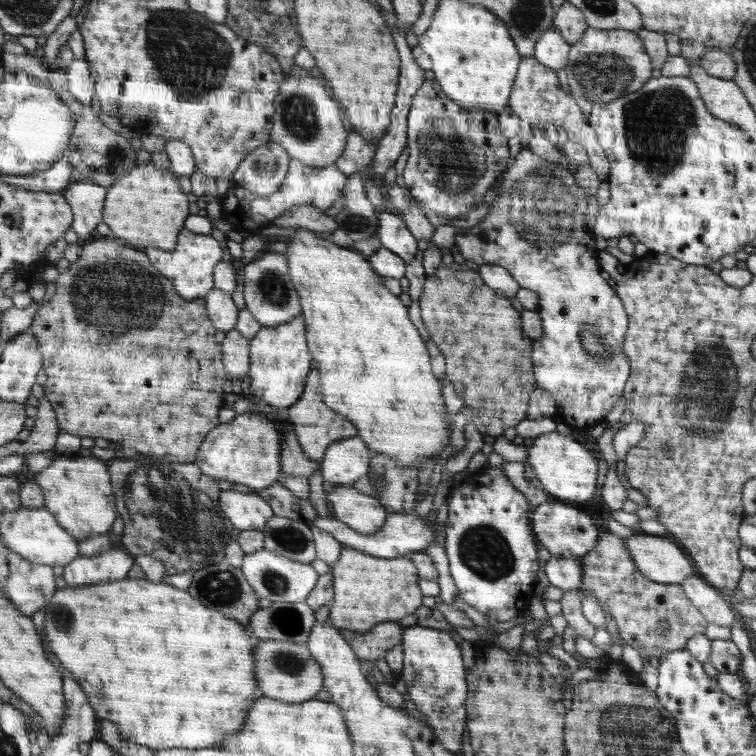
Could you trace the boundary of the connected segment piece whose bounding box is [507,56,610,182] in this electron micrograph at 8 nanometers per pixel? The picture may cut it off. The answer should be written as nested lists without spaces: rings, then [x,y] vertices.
[[[532,56],[522,59],[521,68],[518,69],[518,76],[513,86],[513,96],[510,97],[510,105],[507,107],[514,116],[520,118],[520,132],[518,137],[529,140],[530,134],[532,134],[532,128],[538,128],[538,130],[544,131],[544,127],[547,124],[564,128],[566,134],[570,136],[573,142],[578,142],[578,144],[584,146],[588,163],[596,170],[596,174],[598,174],[601,182],[604,182],[609,177],[609,161],[607,160],[604,149],[599,144],[594,128],[588,122],[588,117],[581,111],[576,99],[577,96],[562,89],[554,69],[540,64]]]

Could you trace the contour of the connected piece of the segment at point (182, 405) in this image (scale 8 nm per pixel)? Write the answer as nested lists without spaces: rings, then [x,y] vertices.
[[[97,240],[85,244],[80,260],[71,263],[69,269],[60,274],[58,292],[51,298],[47,298],[38,314],[36,315],[32,330],[41,342],[42,350],[45,351],[45,371],[49,377],[45,386],[45,396],[52,402],[61,428],[65,433],[82,437],[108,439],[110,442],[124,447],[136,448],[139,453],[152,453],[165,457],[172,462],[196,463],[198,453],[220,423],[220,410],[224,404],[224,384],[226,384],[226,366],[223,344],[216,341],[218,327],[210,316],[209,303],[205,297],[195,299],[184,298],[178,294],[177,286],[148,258],[149,254],[144,249],[130,246],[126,248],[120,240]]]

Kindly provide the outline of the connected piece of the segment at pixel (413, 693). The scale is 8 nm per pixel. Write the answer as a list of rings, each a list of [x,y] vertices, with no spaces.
[[[408,623],[403,630],[403,667],[400,680],[407,687],[412,702],[424,714],[424,723],[438,734],[438,739],[446,748],[456,753],[462,746],[462,734],[466,724],[466,678],[464,678],[464,660],[456,642],[448,632]]]

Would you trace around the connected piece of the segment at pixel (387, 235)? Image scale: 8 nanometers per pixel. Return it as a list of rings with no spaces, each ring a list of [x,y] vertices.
[[[384,208],[379,212],[380,228],[377,234],[380,244],[394,254],[399,254],[406,261],[413,260],[416,256],[417,240],[408,230],[402,217],[396,216],[390,208]]]

